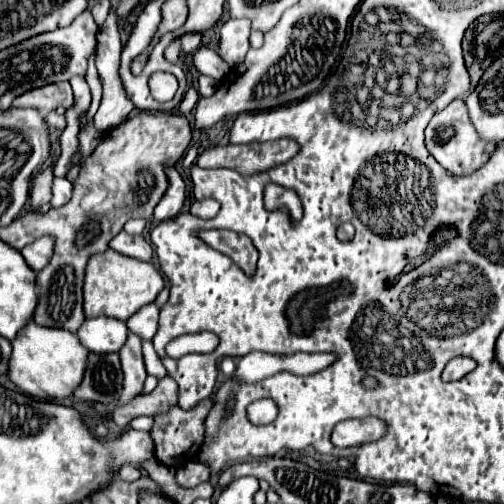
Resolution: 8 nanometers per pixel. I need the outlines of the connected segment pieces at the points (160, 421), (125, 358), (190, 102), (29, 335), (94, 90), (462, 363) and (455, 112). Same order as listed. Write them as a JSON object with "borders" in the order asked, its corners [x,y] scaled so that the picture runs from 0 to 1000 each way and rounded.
{"borders":[[[[409,790],[377,813],[361,813],[357,806],[349,806],[337,817],[310,825],[298,865],[306,873],[306,905],[313,909],[312,913],[333,927],[345,925],[347,931],[389,913],[393,893],[405,873],[405,833],[409,833],[417,810],[421,810],[421,794]]],[[[254,663],[250,683],[238,694],[238,714],[242,714],[242,734],[246,734],[246,774],[230,806],[246,806],[270,786],[282,782],[286,754],[290,754],[290,734],[286,734],[286,714],[282,714],[282,675],[270,663]]],[[[387,173],[375,175],[363,198],[357,202],[357,224],[361,228],[375,226],[389,210],[397,188]]],[[[60,639],[44,663],[24,675],[24,710],[16,750],[52,782],[75,794],[107,794],[119,798],[159,766],[167,750],[167,726],[175,718],[179,694],[159,687],[151,663],[115,651],[91,651]]],[[[188,99],[187,105],[177,115],[175,137],[169,151],[183,187],[183,200],[181,200],[179,212],[173,218],[175,238],[185,236],[187,226],[190,224],[198,208],[198,200],[200,200],[202,185],[204,185],[200,155],[194,147],[190,127],[188,127],[190,107],[192,105]]],[[[901,710],[881,730],[877,754],[913,754],[925,742],[933,742],[940,730],[944,730],[944,718],[937,710]]],[[[905,194],[905,198],[893,202],[881,218],[865,222],[861,234],[853,238],[853,246],[845,250],[841,266],[845,266],[845,294],[849,294],[849,302],[853,302],[885,337],[893,337],[893,341],[905,345],[905,349],[937,345],[937,341],[944,341],[948,333],[956,333],[956,329],[972,317],[972,310],[976,310],[976,302],[980,302],[980,294],[984,294],[980,282],[960,282],[960,278],[944,266],[937,242],[933,242],[933,234],[929,234],[929,218],[925,218],[925,206],[921,206],[917,194]]]]}

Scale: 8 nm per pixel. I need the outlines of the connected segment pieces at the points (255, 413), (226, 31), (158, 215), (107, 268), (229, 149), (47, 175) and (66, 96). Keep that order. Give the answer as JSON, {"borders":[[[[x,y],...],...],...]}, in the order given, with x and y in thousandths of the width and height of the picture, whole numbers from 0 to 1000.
{"borders":[[[[532,790],[500,798],[496,810],[492,810],[492,829],[496,829],[496,837],[504,837],[504,841],[532,841],[532,837],[540,837],[540,833],[548,829],[548,821],[552,821],[552,810],[548,810],[548,802],[544,802],[540,794],[532,794]]],[[[488,36],[480,40],[452,40],[437,60],[437,111],[456,127],[472,131],[484,123],[484,111],[496,95],[496,44]]],[[[345,329],[329,333],[329,349],[333,349],[333,377],[325,381],[321,397],[313,401],[313,409],[306,413],[306,433],[310,437],[333,437],[345,433],[369,397],[369,361],[361,357],[357,345],[349,345]]],[[[210,496],[202,504],[187,504],[175,516],[167,552],[167,623],[171,631],[190,631],[206,623],[218,631],[254,635],[282,607],[302,603],[321,571],[325,552],[306,532],[306,524],[242,508],[230,496]]],[[[544,278],[544,282],[500,282],[500,286],[448,286],[429,294],[409,294],[389,325],[397,333],[460,333],[484,349],[504,349],[532,341],[552,325],[571,321],[595,290],[583,278]]],[[[107,325],[91,329],[67,357],[63,385],[60,385],[60,405],[67,417],[79,413],[79,405],[99,401],[103,393],[103,357],[107,357]]],[[[111,163],[95,167],[71,179],[60,179],[44,190],[36,190],[24,210],[32,214],[71,214],[79,222],[111,218],[111,214],[143,214],[147,210],[147,187],[135,163]]]]}

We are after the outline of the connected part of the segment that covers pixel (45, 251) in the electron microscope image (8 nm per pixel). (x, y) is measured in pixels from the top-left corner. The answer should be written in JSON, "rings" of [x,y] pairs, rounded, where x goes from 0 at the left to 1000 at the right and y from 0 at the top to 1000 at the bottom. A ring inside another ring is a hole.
{"rings":[[[83,468],[71,480],[56,484],[52,492],[44,492],[44,508],[56,520],[56,528],[67,540],[79,540],[103,512],[103,496],[107,496],[107,472],[103,468]]]}

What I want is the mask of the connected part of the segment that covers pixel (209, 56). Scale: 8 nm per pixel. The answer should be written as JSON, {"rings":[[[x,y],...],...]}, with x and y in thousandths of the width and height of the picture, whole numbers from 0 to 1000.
{"rings":[[[409,91],[385,103],[385,127],[401,147],[421,151],[433,163],[456,143],[456,131],[421,95],[409,95]]]}

